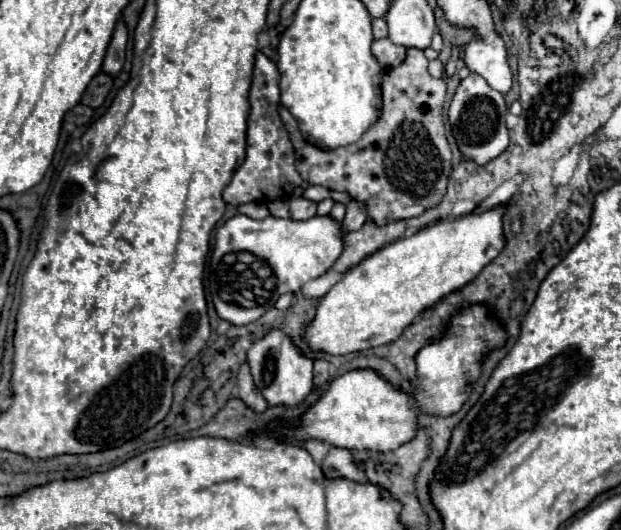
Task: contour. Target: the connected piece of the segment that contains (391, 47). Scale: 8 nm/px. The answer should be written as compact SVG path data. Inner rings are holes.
M382 38L382 40L374 40L372 54L378 60L378 64L386 70L386 68L394 68L394 66L402 64L402 60L406 56L406 48L392 44L388 38Z

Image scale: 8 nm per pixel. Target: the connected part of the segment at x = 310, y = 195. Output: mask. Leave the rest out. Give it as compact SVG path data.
M308 186L306 190L304 190L304 194L302 194L306 200L312 200L312 202L320 202L320 200L324 200L324 198L328 198L330 196L330 190L328 188L324 188L324 186Z

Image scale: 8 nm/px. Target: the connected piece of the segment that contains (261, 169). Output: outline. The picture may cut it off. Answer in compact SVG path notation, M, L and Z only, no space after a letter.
M262 52L256 56L254 76L250 86L250 116L248 116L248 136L246 136L246 160L234 172L232 182L224 190L224 200L232 206L244 202L268 202L274 200L276 194L284 192L284 178L292 178L292 192L302 184L300 174L294 166L294 148L290 142L290 134L286 132L280 116L278 116L278 102L280 102L280 72L272 60L268 60Z

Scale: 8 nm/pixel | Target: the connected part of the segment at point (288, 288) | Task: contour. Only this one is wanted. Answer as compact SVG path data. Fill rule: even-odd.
M236 214L216 230L216 244L210 256L208 288L222 320L244 326L270 310L282 294L298 292L306 282L322 276L342 254L342 226L330 216L310 220L274 218L254 220Z

